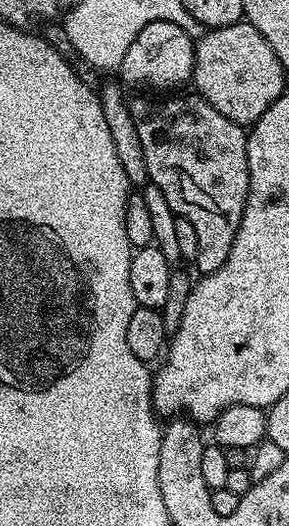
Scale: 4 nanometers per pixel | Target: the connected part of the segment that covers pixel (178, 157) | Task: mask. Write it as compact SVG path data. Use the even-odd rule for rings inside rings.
M135 95L129 104L133 124L141 139L145 153L145 166L148 168L150 184L155 185L165 195L165 200L176 217L189 219L197 234L197 255L193 262L200 274L212 273L225 263L241 223L241 215L247 198L249 187L249 171L247 170L247 135L244 126L233 123L233 119L225 119L210 105L204 97L175 97L179 95L163 95L160 101L150 101L150 96Z

